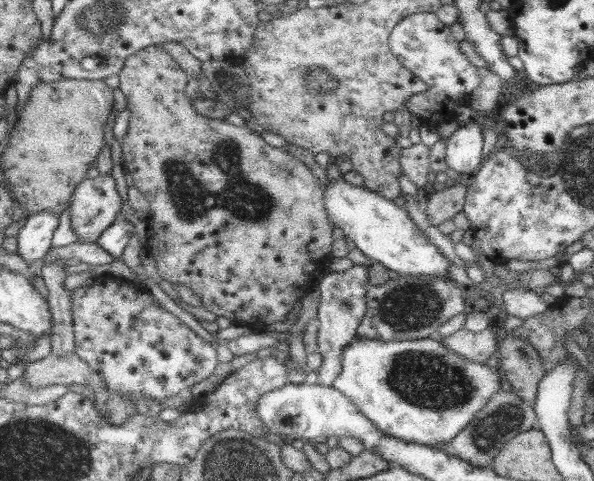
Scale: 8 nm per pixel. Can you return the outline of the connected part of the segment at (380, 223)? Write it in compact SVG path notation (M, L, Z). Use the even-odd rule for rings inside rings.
M328 179L324 190L327 217L336 229L343 230L349 239L371 261L381 263L400 277L443 278L449 268L448 260L409 217L408 212L394 201L377 195L364 186L347 183L344 179Z

